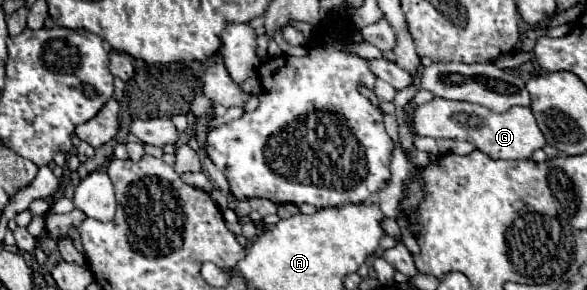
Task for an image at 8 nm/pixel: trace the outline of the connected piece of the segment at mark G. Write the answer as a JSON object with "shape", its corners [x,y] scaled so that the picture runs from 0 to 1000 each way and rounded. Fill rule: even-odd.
{"shape":[[[738,338],[734,352],[707,372],[707,455],[714,469],[734,469],[734,476],[796,483],[809,497],[813,517],[833,531],[836,545],[860,545],[860,552],[894,552],[911,517],[928,503],[928,476],[905,379],[891,366],[874,366],[857,393],[843,393],[816,359]]]}

